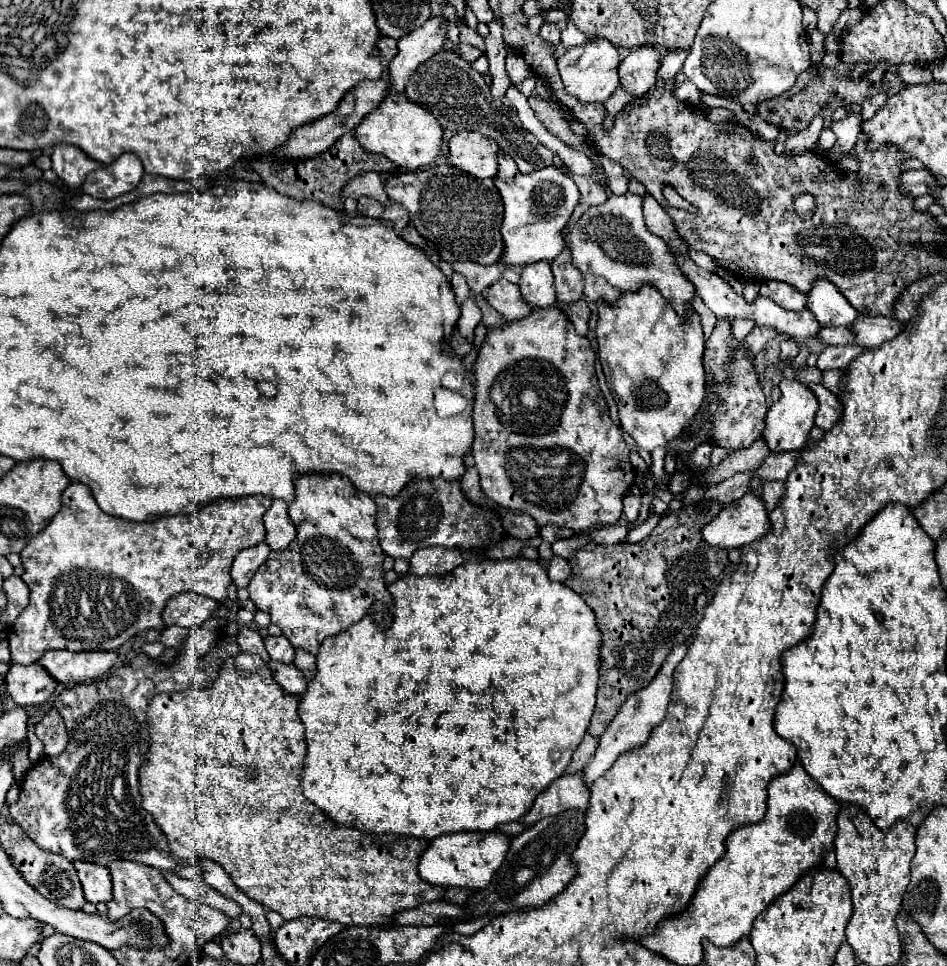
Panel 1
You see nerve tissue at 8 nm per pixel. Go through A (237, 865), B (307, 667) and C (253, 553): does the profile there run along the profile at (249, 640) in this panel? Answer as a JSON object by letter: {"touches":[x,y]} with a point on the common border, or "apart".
{"A":{"touches":[257,654]},"B":"apart","C":"apart"}

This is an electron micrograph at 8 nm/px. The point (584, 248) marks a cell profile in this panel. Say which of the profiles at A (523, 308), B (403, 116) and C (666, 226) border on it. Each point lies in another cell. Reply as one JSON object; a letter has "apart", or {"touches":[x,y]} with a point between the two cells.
{"A":"apart","B":"apart","C":{"touches":[654,232]}}

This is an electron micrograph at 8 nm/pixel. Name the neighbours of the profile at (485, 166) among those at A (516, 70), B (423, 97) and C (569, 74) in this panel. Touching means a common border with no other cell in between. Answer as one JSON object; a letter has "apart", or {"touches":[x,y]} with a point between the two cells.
{"A":"apart","B":{"touches":[482,134]},"C":"apart"}

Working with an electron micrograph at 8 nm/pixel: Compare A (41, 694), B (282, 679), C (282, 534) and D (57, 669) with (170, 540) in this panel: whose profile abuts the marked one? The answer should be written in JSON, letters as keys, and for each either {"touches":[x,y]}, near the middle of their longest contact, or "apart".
{"A":{"touches":[24,664]},"B":"apart","C":{"touches":[263,521]},"D":{"touches":[76,651]}}

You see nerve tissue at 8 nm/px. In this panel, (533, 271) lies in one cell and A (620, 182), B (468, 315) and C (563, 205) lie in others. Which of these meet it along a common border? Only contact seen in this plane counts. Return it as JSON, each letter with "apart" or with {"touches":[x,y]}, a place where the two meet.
{"A":"apart","B":"apart","C":{"touches":[537,261]}}

